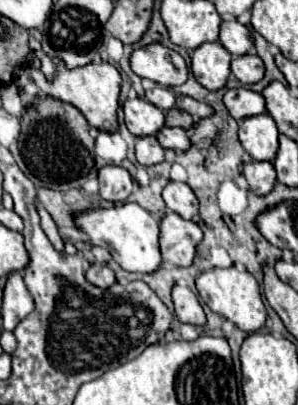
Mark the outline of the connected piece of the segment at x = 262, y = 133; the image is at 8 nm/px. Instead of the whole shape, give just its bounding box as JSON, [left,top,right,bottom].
[239,114,277,160]

